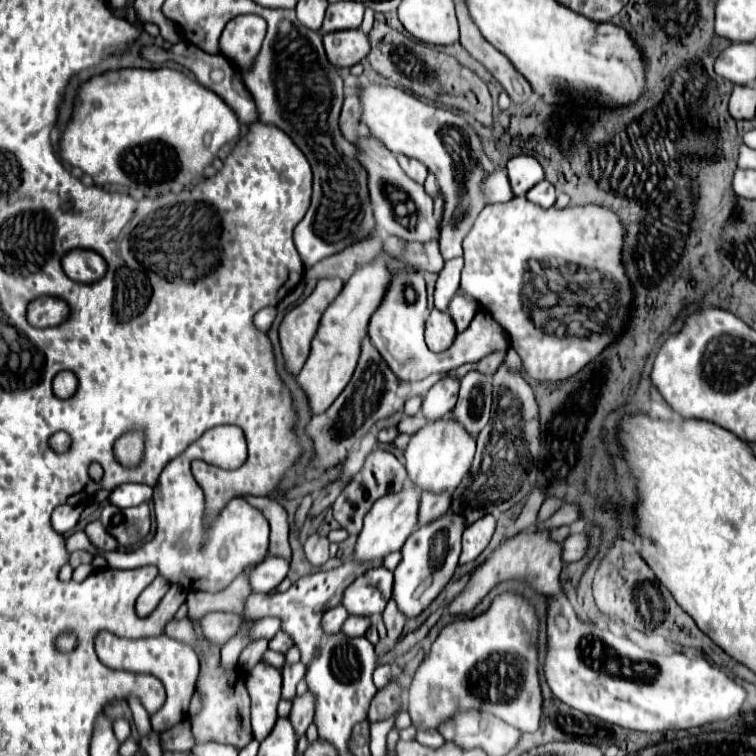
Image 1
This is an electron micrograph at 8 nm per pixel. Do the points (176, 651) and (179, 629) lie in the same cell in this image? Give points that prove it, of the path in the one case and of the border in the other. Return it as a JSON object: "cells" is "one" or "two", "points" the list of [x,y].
{"cells":"two","points":[[164,633],[172,639],[191,645],[198,654],[200,674],[196,683],[197,688]]}

